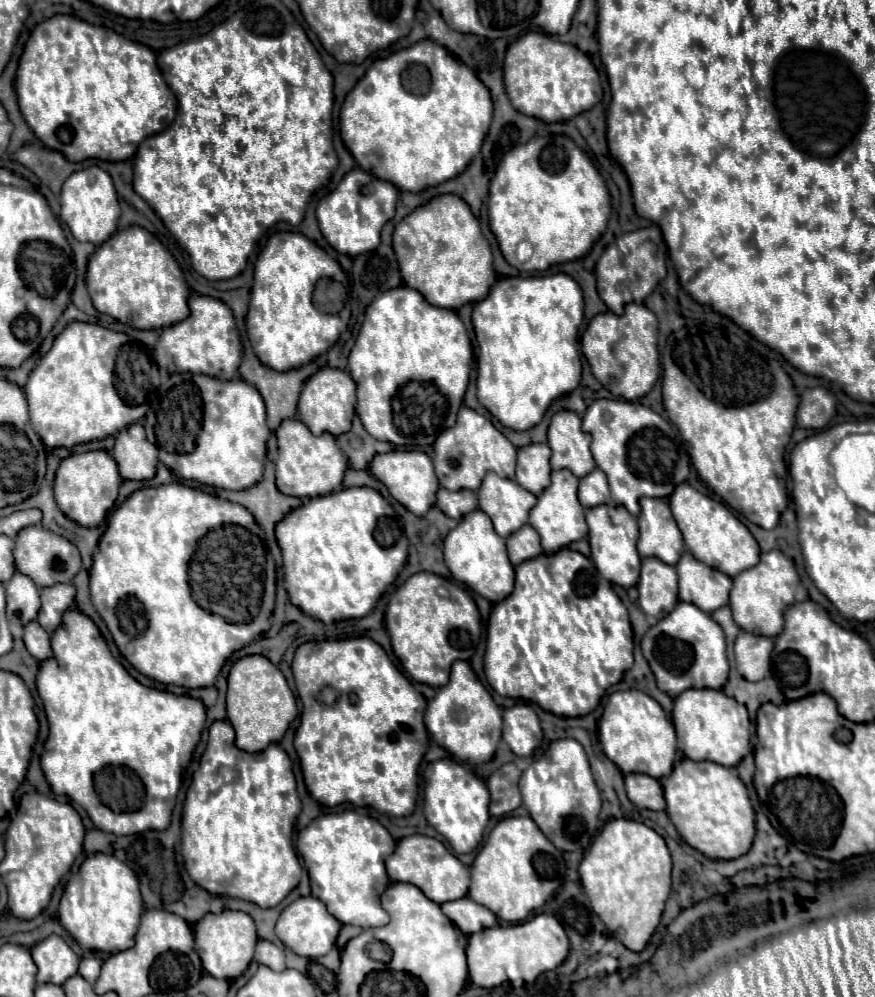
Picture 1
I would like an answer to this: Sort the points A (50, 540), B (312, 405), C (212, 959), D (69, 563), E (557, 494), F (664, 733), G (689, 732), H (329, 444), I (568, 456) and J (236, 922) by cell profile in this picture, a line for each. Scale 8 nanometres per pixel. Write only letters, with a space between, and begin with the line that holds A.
A D
B
C J
E
F
G
H
I

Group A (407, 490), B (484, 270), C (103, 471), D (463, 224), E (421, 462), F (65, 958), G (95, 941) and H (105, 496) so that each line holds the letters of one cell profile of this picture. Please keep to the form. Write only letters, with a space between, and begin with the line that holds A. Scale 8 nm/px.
A E
B D
C H
F
G

